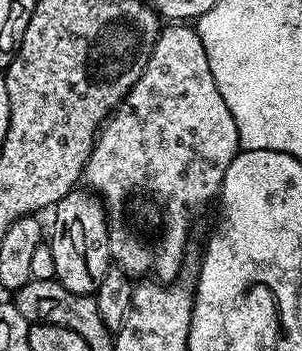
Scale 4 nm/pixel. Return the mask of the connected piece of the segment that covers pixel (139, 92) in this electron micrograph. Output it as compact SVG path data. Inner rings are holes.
M165 26L156 38L146 69L142 69L142 77L138 77L120 106L104 120L84 167L83 182L89 183L107 212L112 263L130 277L175 279L186 263L184 250L188 247L192 218L219 196L226 169L230 169L230 161L234 161L239 150L238 127L230 109L226 109L226 101L222 101L222 93L218 93L208 54L195 26Z

